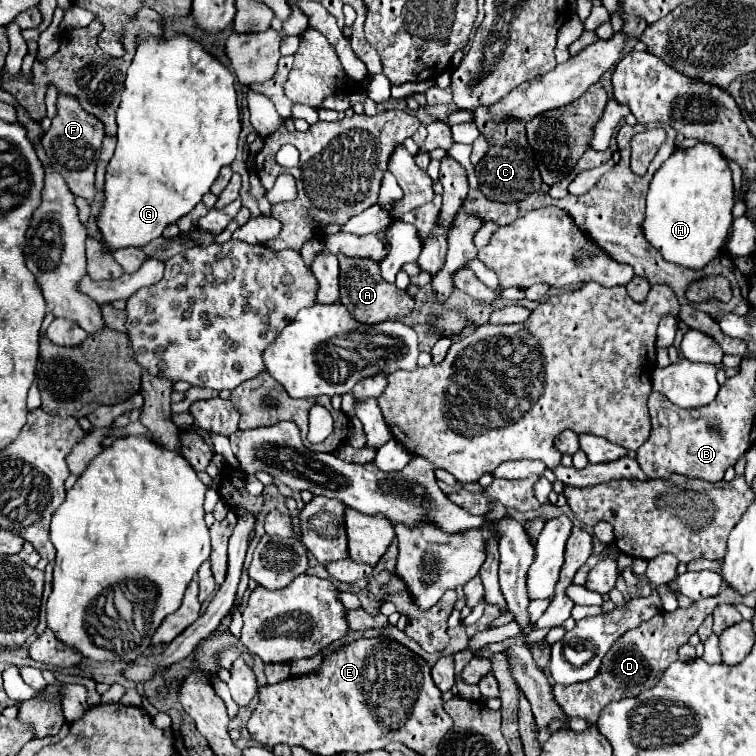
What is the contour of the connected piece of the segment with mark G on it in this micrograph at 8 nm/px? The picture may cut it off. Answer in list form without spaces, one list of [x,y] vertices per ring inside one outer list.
[[[147,34],[139,36],[139,48],[135,52],[135,58],[127,70],[127,78],[125,78],[125,90],[123,90],[123,98],[117,110],[117,148],[113,158],[107,164],[105,170],[105,184],[103,184],[103,206],[101,212],[97,214],[95,222],[97,228],[101,232],[101,242],[103,242],[103,252],[115,252],[119,248],[143,248],[145,244],[149,244],[151,240],[159,238],[163,234],[163,230],[169,224],[175,224],[181,216],[189,214],[197,202],[201,202],[203,194],[209,192],[211,184],[215,182],[215,178],[219,176],[219,170],[227,164],[233,162],[233,158],[237,156],[237,140],[241,134],[241,120],[239,120],[239,108],[237,108],[237,94],[235,94],[235,74],[225,68],[219,60],[215,60],[209,52],[205,52],[201,48],[201,44],[193,42],[187,36],[173,36],[173,38],[151,38]]]

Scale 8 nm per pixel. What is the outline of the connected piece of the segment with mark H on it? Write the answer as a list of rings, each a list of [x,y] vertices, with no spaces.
[[[697,144],[687,150],[677,150],[671,158],[655,172],[647,192],[647,216],[643,222],[645,240],[661,252],[667,262],[701,270],[705,268],[725,246],[731,228],[731,208],[735,204],[735,188],[727,160],[713,144]]]

